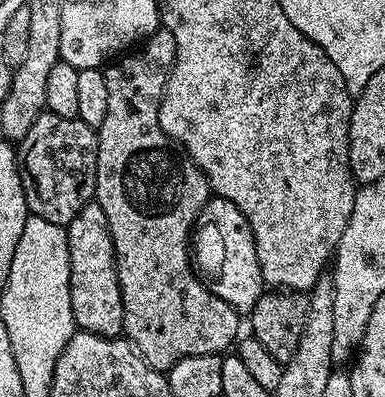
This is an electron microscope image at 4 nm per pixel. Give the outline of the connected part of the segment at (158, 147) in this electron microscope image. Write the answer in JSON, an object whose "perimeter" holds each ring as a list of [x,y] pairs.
{"perimeter":[[[160,26],[139,47],[121,55],[103,69],[107,105],[106,118],[102,118],[102,126],[98,129],[94,197],[95,203],[102,206],[102,214],[106,214],[106,222],[110,226],[114,242],[116,273],[124,307],[123,335],[132,341],[133,348],[143,356],[148,365],[163,373],[167,373],[174,362],[190,358],[194,354],[214,356],[227,353],[231,349],[228,347],[232,343],[233,347],[241,335],[242,320],[241,313],[235,312],[230,305],[222,302],[222,298],[218,298],[218,294],[208,289],[208,285],[194,271],[194,264],[190,259],[190,241],[194,235],[196,220],[210,199],[210,189],[203,170],[175,140],[164,133],[160,125],[160,99],[175,61],[174,34],[170,34],[168,28]]]}

